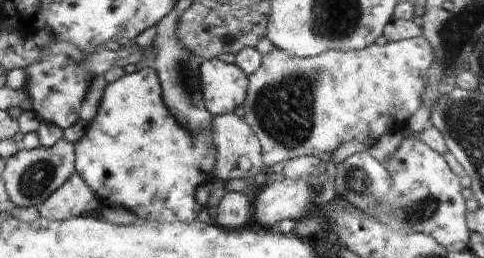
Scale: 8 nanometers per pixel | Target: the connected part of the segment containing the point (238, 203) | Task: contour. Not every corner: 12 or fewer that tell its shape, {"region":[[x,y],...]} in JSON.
{"region":[[227,192],[217,206],[215,225],[245,227],[251,219],[246,192]]}

